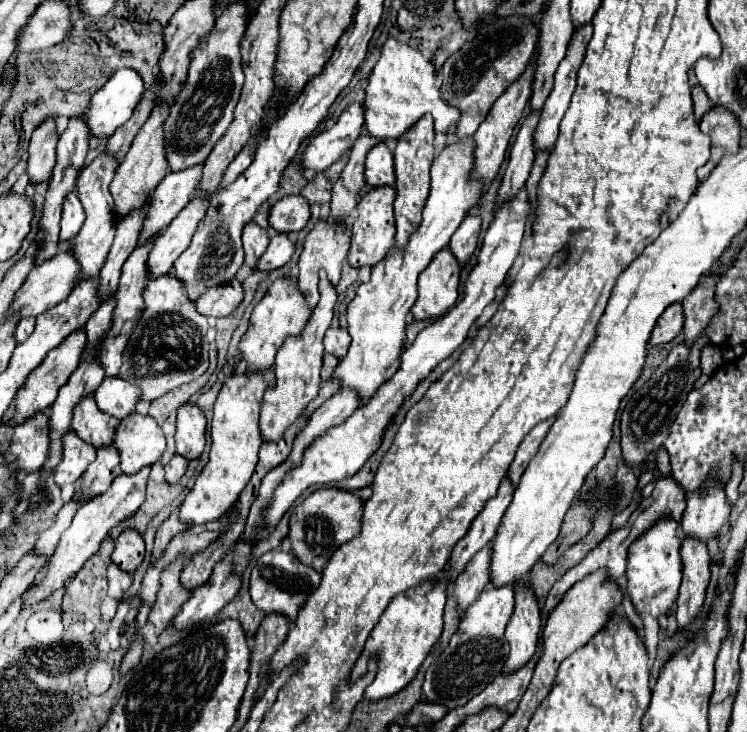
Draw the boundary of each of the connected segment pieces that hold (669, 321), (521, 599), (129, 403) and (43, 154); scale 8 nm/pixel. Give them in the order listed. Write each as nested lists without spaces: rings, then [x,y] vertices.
[[[671,304],[663,316],[657,320],[653,332],[651,332],[651,338],[649,338],[649,344],[651,346],[659,346],[659,344],[667,344],[671,342],[683,328],[683,306],[681,304]]]
[[[513,584],[513,592],[515,592],[515,610],[511,614],[505,632],[511,652],[503,672],[513,672],[515,668],[521,668],[523,664],[527,664],[527,660],[531,660],[541,630],[541,610],[533,590],[529,586],[521,588]]]
[[[105,378],[93,392],[97,408],[115,418],[125,418],[135,412],[135,404],[139,402],[139,388],[131,388],[125,380]]]
[[[45,120],[39,128],[35,128],[29,140],[29,158],[27,158],[27,174],[31,184],[47,184],[55,166],[55,148],[57,148],[57,132],[55,120]]]

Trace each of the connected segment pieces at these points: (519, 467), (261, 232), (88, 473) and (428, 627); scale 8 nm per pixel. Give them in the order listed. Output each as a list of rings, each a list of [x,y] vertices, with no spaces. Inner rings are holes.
[[[551,418],[551,420],[545,420],[543,424],[537,424],[525,438],[523,438],[523,442],[519,444],[519,450],[517,450],[517,456],[515,456],[515,460],[513,460],[513,464],[509,466],[509,472],[507,472],[507,478],[513,482],[513,486],[517,486],[519,484],[519,478],[521,478],[521,474],[525,472],[525,468],[527,468],[527,464],[529,464],[529,460],[535,456],[535,450],[539,448],[539,444],[541,444],[541,440],[545,438],[545,434],[549,432],[549,428],[551,428],[551,424],[555,422],[555,418]]]
[[[253,220],[245,224],[243,228],[243,248],[245,248],[245,264],[253,268],[259,260],[259,256],[267,250],[269,244],[269,232],[255,224]]]
[[[111,444],[111,446],[99,448],[97,460],[81,476],[83,484],[77,492],[79,498],[75,502],[81,506],[81,504],[85,504],[85,500],[91,500],[93,496],[99,496],[101,492],[105,492],[115,478],[115,474],[113,474],[115,466],[119,466],[119,454],[115,452],[115,446]]]
[[[437,578],[423,580],[421,584],[397,594],[387,610],[383,612],[379,624],[373,628],[371,636],[367,638],[365,652],[357,660],[353,670],[353,680],[367,672],[367,660],[371,654],[379,656],[379,670],[373,684],[365,692],[365,700],[379,700],[397,694],[403,690],[411,678],[415,678],[419,666],[423,664],[425,656],[429,654],[431,646],[439,640],[443,630],[443,606],[447,602],[447,584],[437,582]]]

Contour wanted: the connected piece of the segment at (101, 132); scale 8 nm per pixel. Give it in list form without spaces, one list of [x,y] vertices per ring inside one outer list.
[[[131,68],[117,70],[109,78],[109,82],[93,94],[89,108],[83,114],[91,136],[109,138],[119,126],[123,126],[131,118],[141,96],[141,76],[137,72],[131,72]]]

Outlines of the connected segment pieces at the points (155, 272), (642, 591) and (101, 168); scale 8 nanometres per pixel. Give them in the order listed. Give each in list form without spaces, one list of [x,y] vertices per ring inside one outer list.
[[[211,198],[191,200],[183,212],[179,212],[179,216],[167,226],[167,230],[155,238],[147,258],[147,280],[155,280],[171,272],[173,260],[179,258],[179,254],[187,248],[191,236],[195,234],[195,228],[199,226],[199,220],[203,218],[203,212],[207,212],[205,208],[209,200]]]
[[[671,516],[657,520],[653,528],[645,530],[643,536],[639,536],[635,544],[631,544],[625,590],[631,596],[637,612],[651,610],[653,616],[659,616],[659,614],[669,614],[675,608],[675,600],[679,596],[679,584],[681,584],[679,548],[681,548],[681,530]]]
[[[97,156],[89,166],[85,166],[77,178],[77,192],[79,192],[79,200],[83,204],[85,210],[85,222],[79,230],[79,236],[75,236],[71,240],[69,252],[77,258],[79,266],[81,266],[81,274],[75,280],[75,286],[81,284],[83,280],[91,280],[93,276],[99,276],[99,270],[103,266],[103,260],[107,258],[107,252],[111,248],[111,240],[115,236],[115,214],[113,214],[113,198],[109,192],[109,184],[115,176],[119,162],[113,156]]]

